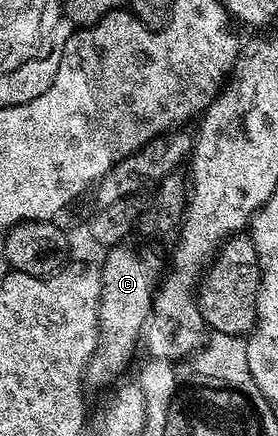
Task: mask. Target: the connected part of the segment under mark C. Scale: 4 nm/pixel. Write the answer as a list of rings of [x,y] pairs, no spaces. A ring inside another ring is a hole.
[[[123,243],[107,248],[106,258],[100,261],[102,271],[102,290],[100,291],[100,311],[98,312],[98,346],[90,356],[86,365],[85,384],[94,389],[102,389],[105,385],[113,386],[118,376],[130,365],[134,352],[139,352],[142,340],[142,329],[150,314],[154,302],[154,290],[164,276],[164,257],[154,249],[133,249],[130,243]]]

